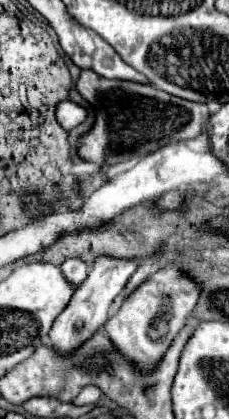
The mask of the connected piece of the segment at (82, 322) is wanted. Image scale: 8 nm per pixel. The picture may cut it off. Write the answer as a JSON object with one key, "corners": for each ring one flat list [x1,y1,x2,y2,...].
{"corners":[[97,258,97,262,91,266,89,276,85,282,81,282,75,292,71,302,67,304,67,308,55,318,51,332,49,332,49,344,53,346,53,350,61,356,69,356,73,354,77,348,81,348,87,340,93,338,95,332,99,332,111,312,111,306,115,302,115,296,121,294,121,290,125,288,127,280,131,278,131,274,137,270,137,262,129,262,129,260,113,260,113,258]]}

